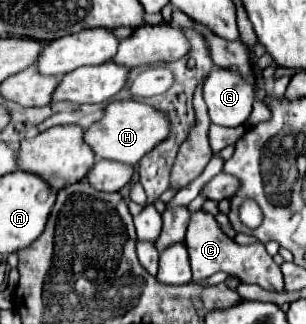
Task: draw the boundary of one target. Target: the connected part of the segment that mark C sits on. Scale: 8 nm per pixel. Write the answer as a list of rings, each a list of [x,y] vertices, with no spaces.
[[[203,209],[193,213],[189,227],[187,227],[185,243],[187,243],[187,249],[189,249],[193,281],[201,281],[201,279],[211,277],[217,271],[225,271],[227,275],[237,277],[243,283],[255,283],[255,285],[259,285],[267,291],[281,291],[283,289],[281,267],[269,257],[269,253],[265,251],[265,245],[261,245],[261,243],[257,243],[257,245],[237,245],[235,239],[227,237],[221,231],[215,217],[211,213],[205,213]]]

